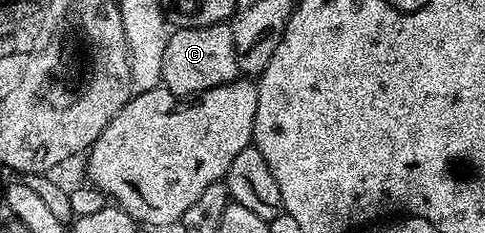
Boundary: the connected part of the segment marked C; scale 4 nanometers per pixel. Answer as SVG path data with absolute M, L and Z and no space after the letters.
M228 25L186 26L170 33L163 52L161 81L166 90L178 96L196 96L204 90L235 82L239 77L233 32Z

